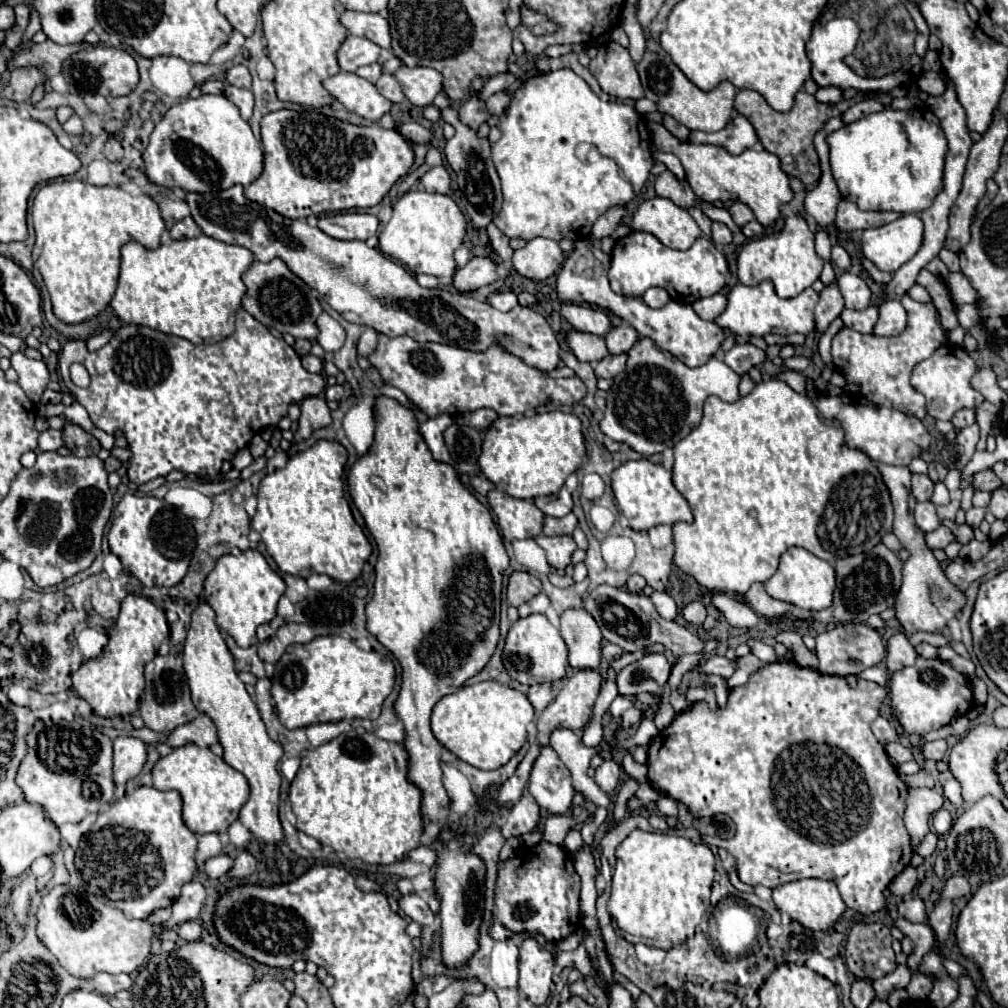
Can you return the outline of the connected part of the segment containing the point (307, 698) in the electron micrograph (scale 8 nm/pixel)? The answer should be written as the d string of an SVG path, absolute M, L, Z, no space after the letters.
M319 636L307 644L289 646L275 664L271 684L277 716L289 730L353 718L375 720L381 714L383 700L393 690L395 666L387 656L375 650L365 652L341 636Z

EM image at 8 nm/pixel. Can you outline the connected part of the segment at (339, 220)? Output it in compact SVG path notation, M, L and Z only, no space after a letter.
M339 212L319 218L319 228L337 240L367 240L377 232L379 218L375 214Z

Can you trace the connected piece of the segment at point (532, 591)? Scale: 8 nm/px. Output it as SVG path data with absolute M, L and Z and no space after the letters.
M513 572L507 584L507 604L521 606L541 592L541 580L529 572Z

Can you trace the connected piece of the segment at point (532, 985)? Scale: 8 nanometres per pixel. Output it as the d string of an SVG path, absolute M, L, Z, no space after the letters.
M525 938L519 956L518 986L535 1006L543 1006L551 994L553 968L555 968L553 954L539 946L537 940Z

